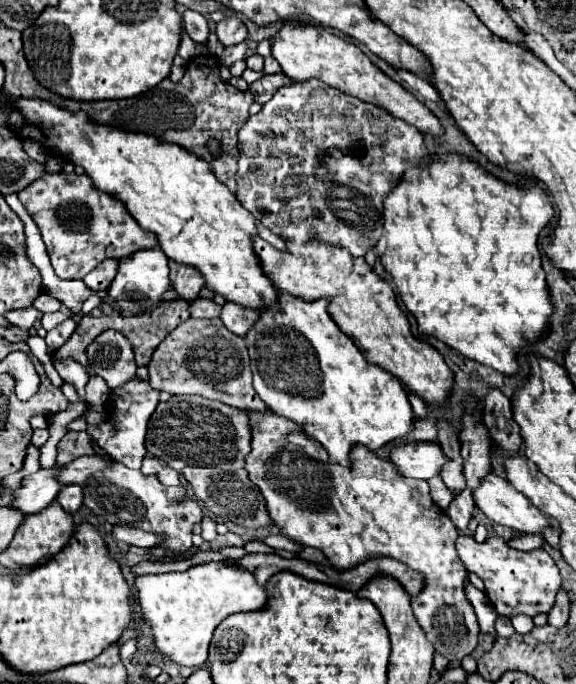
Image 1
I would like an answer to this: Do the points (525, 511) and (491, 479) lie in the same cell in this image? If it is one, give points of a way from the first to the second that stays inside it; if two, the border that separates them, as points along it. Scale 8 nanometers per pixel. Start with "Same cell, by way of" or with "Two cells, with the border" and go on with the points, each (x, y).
Same cell, by way of (498, 483)

